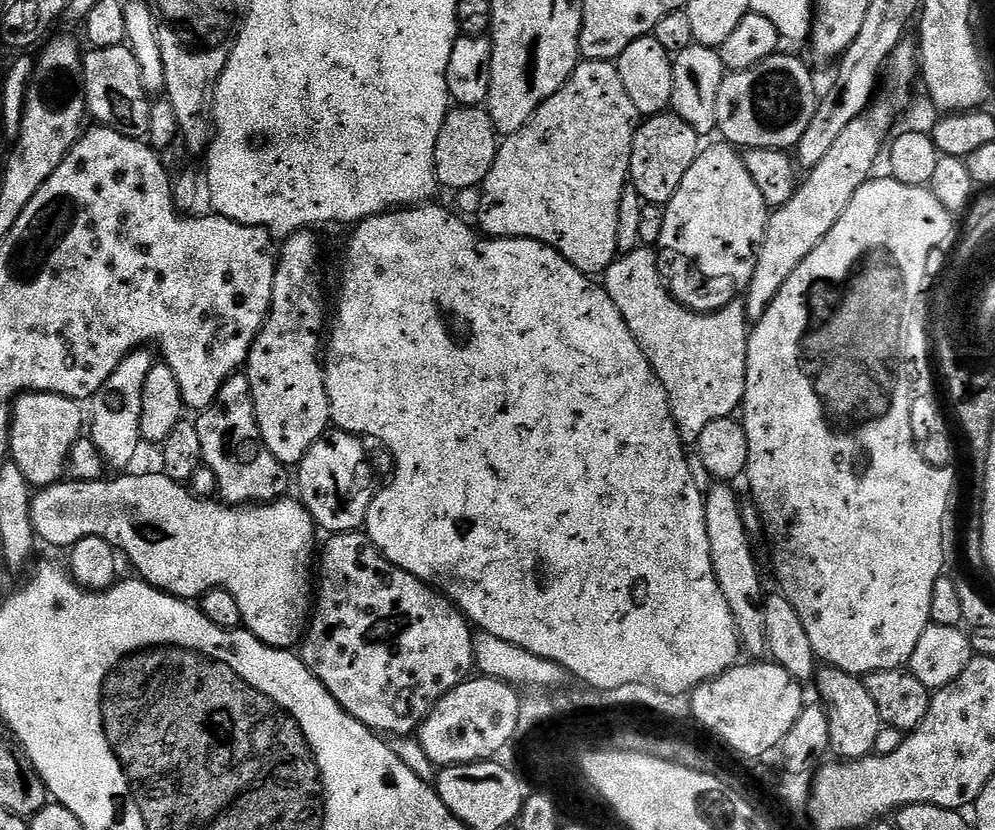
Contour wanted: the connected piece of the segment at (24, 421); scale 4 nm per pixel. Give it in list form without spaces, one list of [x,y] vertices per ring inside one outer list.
[[[28,390],[16,397],[10,425],[10,460],[18,465],[22,474],[26,474],[33,489],[56,484],[65,475],[74,442],[80,439],[86,428],[86,412],[80,408],[83,408],[81,401],[53,392]]]

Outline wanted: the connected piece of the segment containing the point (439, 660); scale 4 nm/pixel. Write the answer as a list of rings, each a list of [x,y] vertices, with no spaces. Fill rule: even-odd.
[[[363,531],[337,532],[327,537],[324,544],[324,553],[318,556],[318,591],[314,596],[314,611],[310,616],[310,623],[306,628],[306,635],[302,640],[302,659],[304,664],[322,682],[322,686],[341,704],[344,711],[349,712],[358,722],[372,729],[377,734],[408,734],[419,725],[427,716],[429,710],[440,701],[450,690],[473,675],[476,663],[474,662],[474,646],[472,645],[473,625],[459,607],[447,596],[433,588],[431,583],[420,580],[414,574],[394,566],[386,557],[380,555]]]

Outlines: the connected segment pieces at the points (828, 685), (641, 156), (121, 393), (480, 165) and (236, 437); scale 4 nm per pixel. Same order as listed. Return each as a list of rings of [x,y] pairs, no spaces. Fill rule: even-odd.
[[[824,666],[817,671],[814,685],[819,703],[830,722],[831,751],[837,752],[841,761],[860,760],[863,756],[874,753],[874,742],[878,738],[882,721],[878,714],[878,706],[874,706],[874,698],[870,698],[870,690],[866,690],[863,679],[852,676],[831,666]]]
[[[667,111],[647,117],[634,134],[628,171],[631,187],[638,190],[645,204],[668,204],[670,198],[674,198],[678,186],[682,186],[686,170],[694,166],[694,158],[698,158],[701,147],[701,136],[689,124],[682,122],[680,116]]]
[[[142,347],[122,358],[114,374],[110,374],[106,382],[102,382],[90,401],[90,435],[94,446],[98,446],[105,465],[109,469],[116,468],[112,470],[127,469],[124,467],[135,458],[136,451],[142,445],[142,390],[154,363],[154,357],[148,352],[151,351],[147,347]]]
[[[453,107],[449,111],[446,122],[442,122],[442,134],[438,134],[438,142],[434,150],[437,185],[441,189],[450,188],[450,190],[464,187],[480,188],[494,166],[496,151],[499,150],[501,143],[501,137],[497,133],[487,107]]]
[[[243,371],[232,373],[218,390],[218,398],[210,407],[195,417],[198,438],[202,441],[203,467],[214,470],[219,499],[228,506],[267,504],[279,500],[290,488],[290,472],[285,464],[278,462],[264,445],[260,427],[256,421],[254,398],[250,382]]]

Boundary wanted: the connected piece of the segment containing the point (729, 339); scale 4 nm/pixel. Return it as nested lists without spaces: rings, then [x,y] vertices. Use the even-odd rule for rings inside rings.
[[[641,246],[632,252],[623,253],[613,260],[607,272],[602,276],[602,287],[610,294],[614,306],[622,314],[630,334],[638,342],[642,354],[650,362],[654,374],[662,382],[668,395],[672,417],[685,446],[695,446],[698,438],[702,438],[702,430],[710,426],[710,422],[718,422],[718,418],[732,416],[743,405],[746,390],[746,354],[748,353],[748,333],[750,321],[748,309],[743,299],[737,298],[729,302],[720,311],[705,314],[692,312],[684,308],[669,292],[663,277],[659,274],[656,261],[657,253],[651,247]]]

